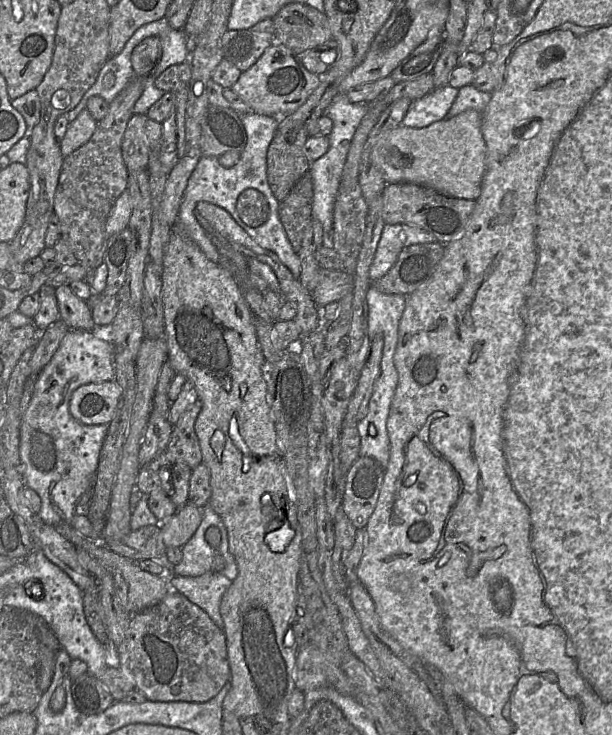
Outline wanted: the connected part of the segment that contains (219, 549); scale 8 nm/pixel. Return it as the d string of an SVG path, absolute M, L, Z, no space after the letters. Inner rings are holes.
M209 504L201 509L201 523L193 536L181 547L182 559L172 567L172 572L167 577L167 581L170 589L180 592L192 603L203 609L214 623L223 630L224 623L220 614L220 603L224 593L237 576L238 569L235 558L229 552L228 534L221 517ZM210 527L215 527L219 530L220 541L217 547L211 546L205 538L205 533ZM217 554L223 556L225 560L225 567L222 572L214 571L212 567L213 557Z

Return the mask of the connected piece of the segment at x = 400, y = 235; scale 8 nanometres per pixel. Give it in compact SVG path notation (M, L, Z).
M385 224L370 268L371 280L377 281L382 278L394 266L404 248L436 241L433 234L417 226Z

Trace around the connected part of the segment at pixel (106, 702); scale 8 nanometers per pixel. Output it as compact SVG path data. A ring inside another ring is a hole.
M89 672L71 678L71 693L76 707L87 715L99 714L115 701L105 686Z

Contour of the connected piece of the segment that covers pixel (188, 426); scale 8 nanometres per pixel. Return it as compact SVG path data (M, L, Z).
M200 399L190 406L174 424L164 456L170 465L180 462L191 469L202 463L202 454L198 437L195 433L195 422L202 409Z

